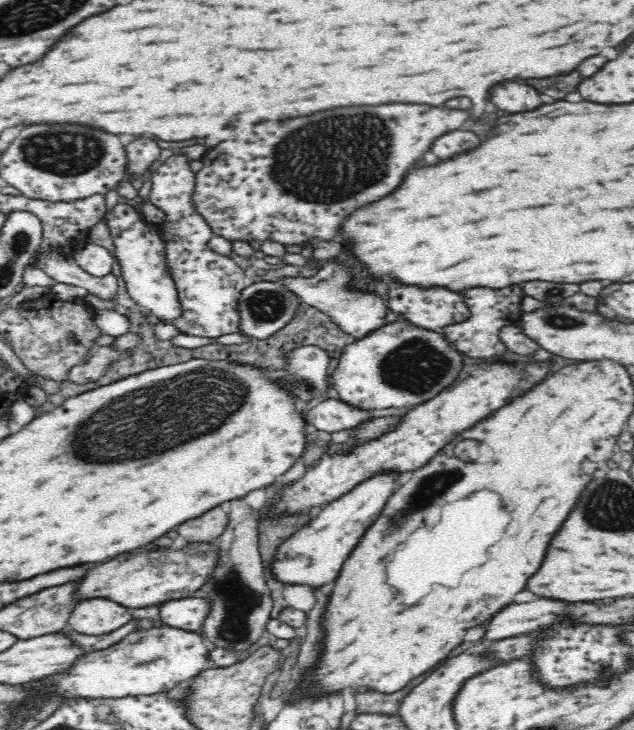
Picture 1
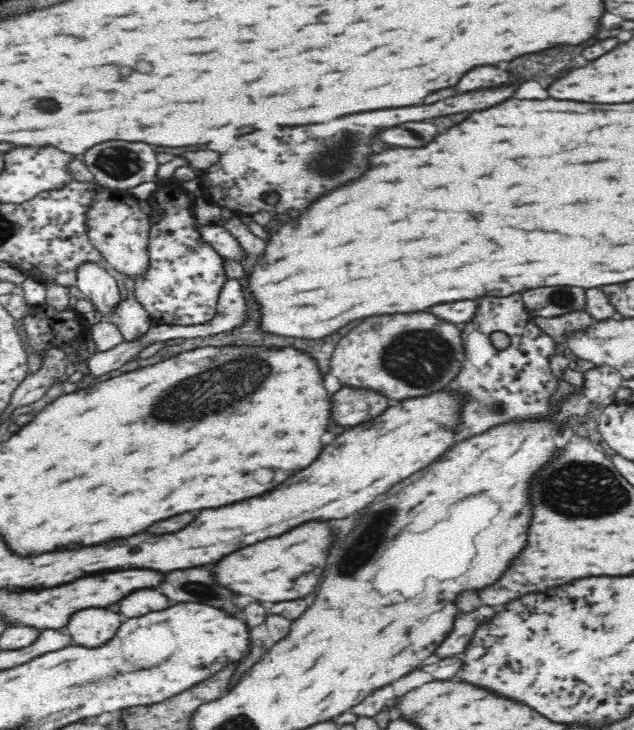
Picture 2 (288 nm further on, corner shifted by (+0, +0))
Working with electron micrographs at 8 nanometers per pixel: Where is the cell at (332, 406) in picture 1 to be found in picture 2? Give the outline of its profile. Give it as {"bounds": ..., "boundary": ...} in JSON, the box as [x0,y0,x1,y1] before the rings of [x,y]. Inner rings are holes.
{"bounds":[330,388,390,430],"boundary":[[[342,388],[334,392],[330,400],[332,422],[342,430],[368,424],[390,408],[386,398],[382,398],[378,392],[366,392],[364,388]]]}

